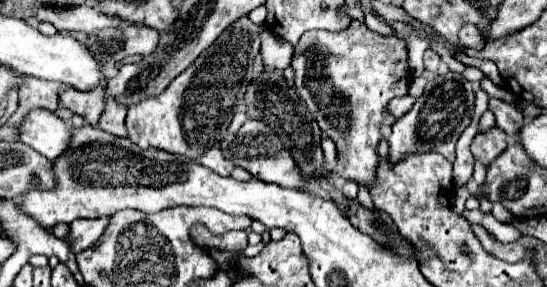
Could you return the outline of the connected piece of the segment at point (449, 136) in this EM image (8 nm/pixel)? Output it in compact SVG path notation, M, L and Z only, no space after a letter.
M446 73L426 83L424 95L416 99L414 107L400 117L392 125L392 133L388 137L388 163L402 161L404 155L412 153L426 153L434 151L444 155L448 161L454 161L454 145L460 137L460 133L470 125L472 119L472 107L474 107L474 91L472 83L464 79L460 73Z

